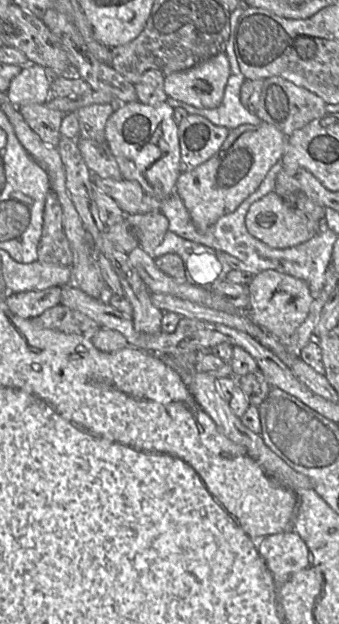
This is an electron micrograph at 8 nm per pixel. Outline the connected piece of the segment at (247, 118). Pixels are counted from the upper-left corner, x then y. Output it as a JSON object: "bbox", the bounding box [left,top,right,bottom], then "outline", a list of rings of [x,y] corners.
{"bbox":[175,41,261,130],"outline":[[[228,41],[225,54],[230,62],[230,76],[228,78],[223,100],[221,104],[214,109],[200,109],[190,104],[175,106],[183,108],[189,115],[202,116],[217,126],[223,126],[229,130],[238,128],[241,125],[259,125],[261,119],[254,113],[250,113],[241,103],[240,92],[243,82],[246,80],[242,74],[236,55],[233,50],[233,44]]]}

